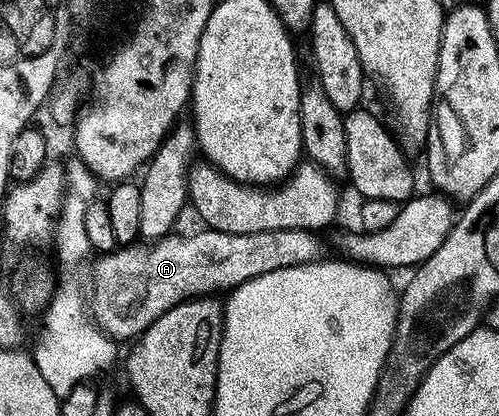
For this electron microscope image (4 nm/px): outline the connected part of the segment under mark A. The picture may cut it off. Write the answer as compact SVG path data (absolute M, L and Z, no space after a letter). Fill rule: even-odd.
M303 228L225 233L200 229L194 235L170 233L148 245L121 245L94 262L93 321L114 341L136 340L167 309L198 297L213 297L275 269L316 263L325 247L320 234ZM145 246L145 247L141 247ZM101 259L101 260L99 260Z

